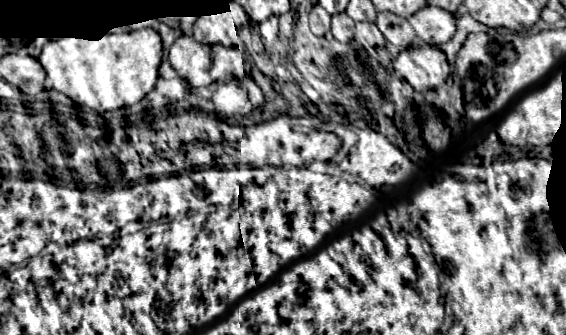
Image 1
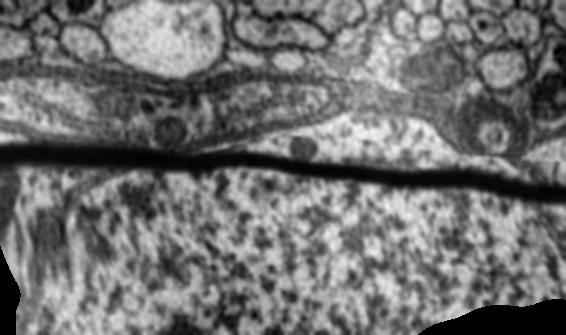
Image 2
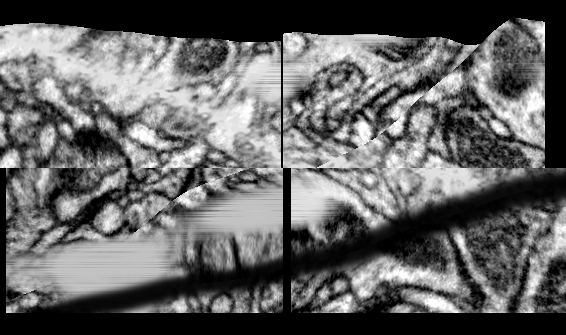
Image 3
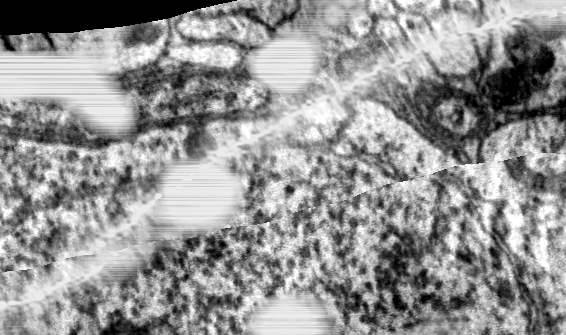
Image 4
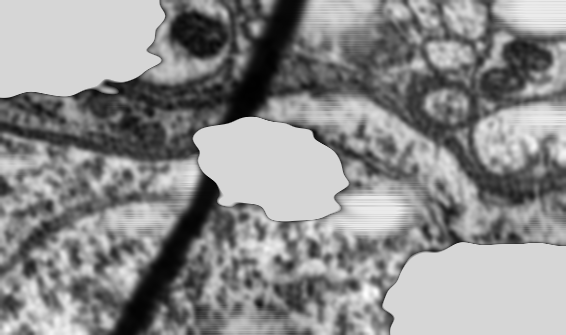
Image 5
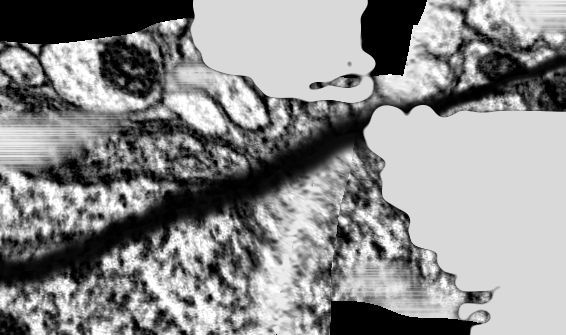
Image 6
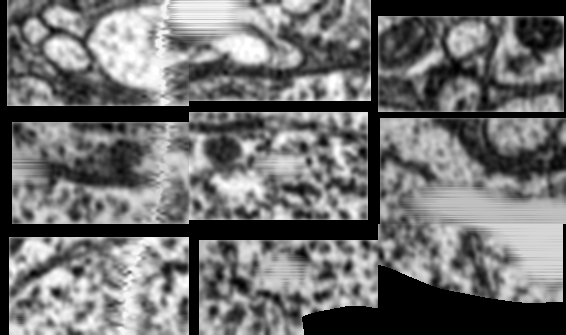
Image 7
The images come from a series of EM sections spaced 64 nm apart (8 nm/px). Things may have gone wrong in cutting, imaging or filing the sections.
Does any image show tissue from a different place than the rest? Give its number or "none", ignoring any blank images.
3

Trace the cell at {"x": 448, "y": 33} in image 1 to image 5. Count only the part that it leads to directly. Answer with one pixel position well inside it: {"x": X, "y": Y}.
{"x": 468, "y": 18}

